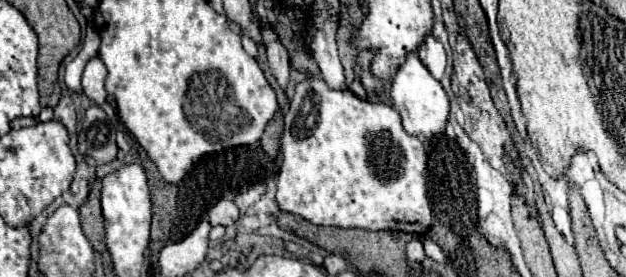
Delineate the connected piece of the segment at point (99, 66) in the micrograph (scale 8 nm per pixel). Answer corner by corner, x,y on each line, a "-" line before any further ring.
93,57
87,63
85,73
83,73
83,91
95,103
103,103
107,99
107,91
103,87
105,75
107,75
107,69
105,69
103,61
99,57

